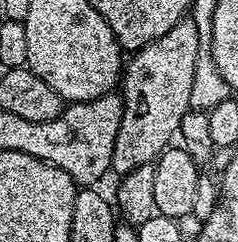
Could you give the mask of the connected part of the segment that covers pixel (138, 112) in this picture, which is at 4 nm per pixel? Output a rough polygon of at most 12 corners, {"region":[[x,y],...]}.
{"region":[[185,17],[127,60],[112,171],[123,222],[157,214],[154,166],[192,107]]}

